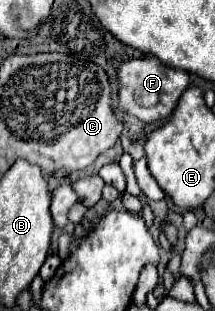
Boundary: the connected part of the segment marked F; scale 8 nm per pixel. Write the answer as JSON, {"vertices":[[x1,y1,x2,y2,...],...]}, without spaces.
{"vertices":[[142,57,142,59,130,59,122,63,120,67,120,95,116,103,116,111,122,115,136,115,144,123,154,123,166,119,174,107,184,89,188,89,188,73,180,69,172,69,156,57]]}

